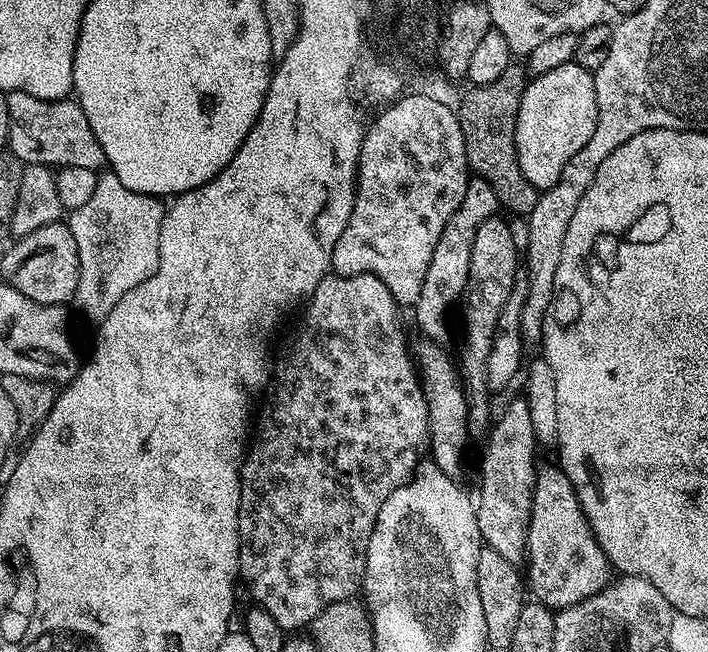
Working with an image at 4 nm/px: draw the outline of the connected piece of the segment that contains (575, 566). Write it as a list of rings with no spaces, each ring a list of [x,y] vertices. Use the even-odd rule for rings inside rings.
[[[552,466],[552,468],[541,467],[536,473],[536,485],[532,491],[532,513],[528,519],[528,547],[526,549],[526,565],[528,564],[528,572],[526,568],[526,588],[529,593],[531,592],[588,592],[593,596],[602,591],[603,588],[607,588],[610,581],[614,576],[614,569],[611,564],[608,563],[606,554],[602,550],[602,546],[594,538],[592,528],[588,525],[588,519],[582,509],[580,509],[580,503],[576,497],[576,491],[574,486],[570,482],[570,478],[559,467]]]

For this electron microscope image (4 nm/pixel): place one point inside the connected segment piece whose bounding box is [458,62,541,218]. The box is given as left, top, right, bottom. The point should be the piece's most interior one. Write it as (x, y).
(488, 113)

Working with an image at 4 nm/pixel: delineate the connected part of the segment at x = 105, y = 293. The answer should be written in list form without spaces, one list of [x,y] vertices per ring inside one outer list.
[[[104,175],[97,179],[94,194],[86,201],[86,206],[71,212],[66,220],[70,234],[74,234],[74,242],[78,242],[80,273],[74,304],[80,307],[86,319],[93,322],[103,320],[110,310],[114,310],[114,306],[118,306],[118,298],[122,298],[122,294],[130,294],[134,286],[146,282],[158,270],[158,238],[166,211],[165,205],[157,197],[122,186],[117,176]]]

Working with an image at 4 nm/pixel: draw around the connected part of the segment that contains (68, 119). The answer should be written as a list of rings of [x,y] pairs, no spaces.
[[[8,92],[8,142],[7,151],[19,158],[21,164],[47,164],[59,170],[66,166],[86,166],[86,170],[99,173],[105,167],[104,151],[94,138],[94,130],[90,130],[90,122],[86,122],[86,114],[75,99],[47,100],[34,98],[34,94],[25,92]]]

